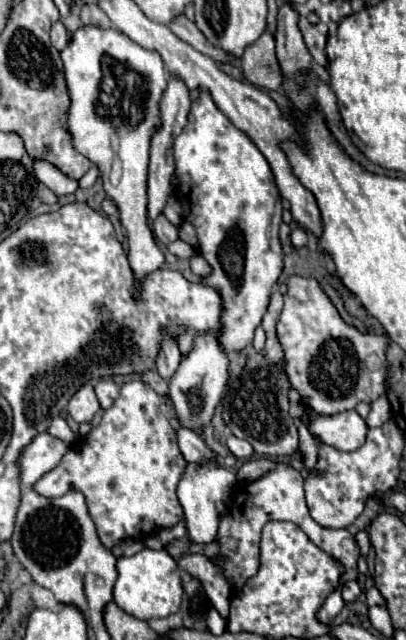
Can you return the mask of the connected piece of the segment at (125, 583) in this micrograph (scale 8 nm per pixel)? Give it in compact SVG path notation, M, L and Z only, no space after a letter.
M143 548L135 556L129 556L129 558L121 556L117 560L117 572L119 572L119 578L113 588L113 600L127 614L147 620L147 618L165 618L179 610L183 602L181 570L175 558L165 548L161 550Z

